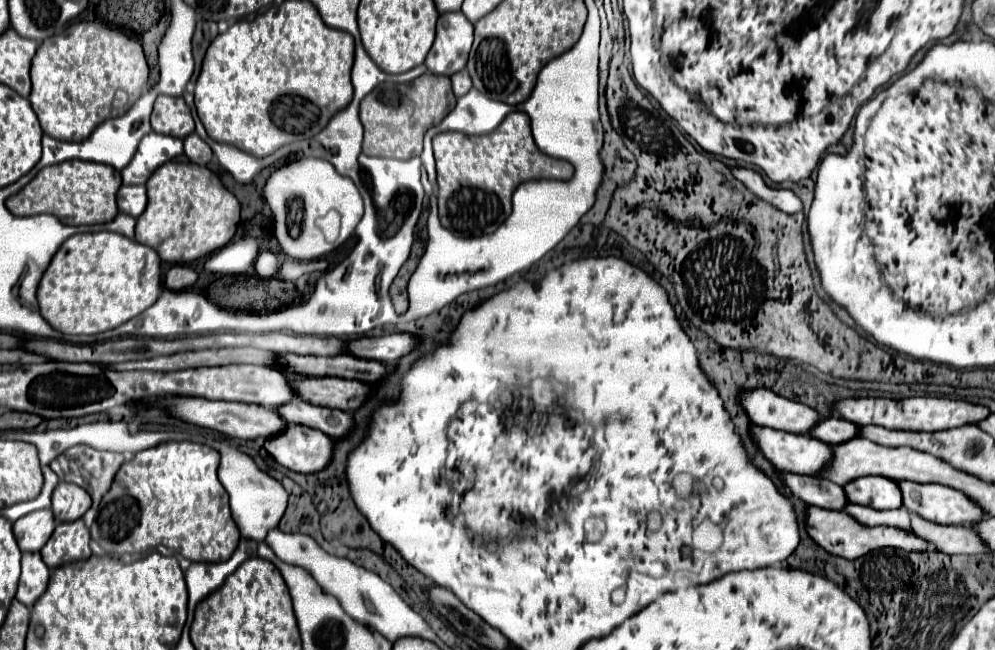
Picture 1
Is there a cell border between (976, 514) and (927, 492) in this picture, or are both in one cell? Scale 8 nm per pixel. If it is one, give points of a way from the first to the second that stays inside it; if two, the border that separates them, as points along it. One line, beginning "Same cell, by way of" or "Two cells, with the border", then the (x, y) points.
Same cell, by way of (955, 497)

